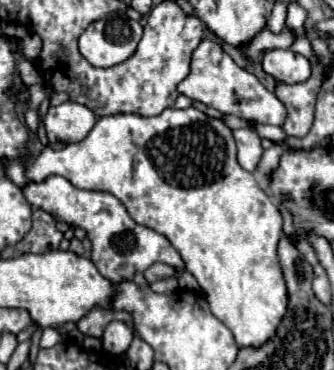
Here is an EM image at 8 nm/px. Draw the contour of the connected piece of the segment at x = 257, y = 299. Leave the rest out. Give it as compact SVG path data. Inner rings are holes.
M50 97L41 103L38 112L37 135L44 151L30 163L26 177L32 181L44 181L48 175L62 175L78 189L98 189L120 199L136 223L154 229L174 245L186 271L192 273L202 291L206 291L204 295L212 313L234 333L238 347L260 347L260 343L266 343L276 333L276 327L288 309L288 293L276 255L282 237L282 215L270 197L258 187L254 175L238 165L232 129L222 119L212 119L196 107L168 107L154 117L108 115L96 121L86 139L52 151L42 123L49 103Z

